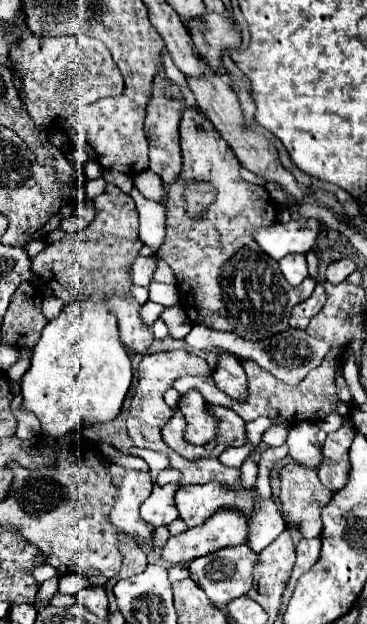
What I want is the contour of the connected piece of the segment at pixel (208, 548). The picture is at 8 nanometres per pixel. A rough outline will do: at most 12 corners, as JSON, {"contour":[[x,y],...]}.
{"contour":[[221,509],[171,537],[161,559],[189,563],[243,545],[247,519]]}

